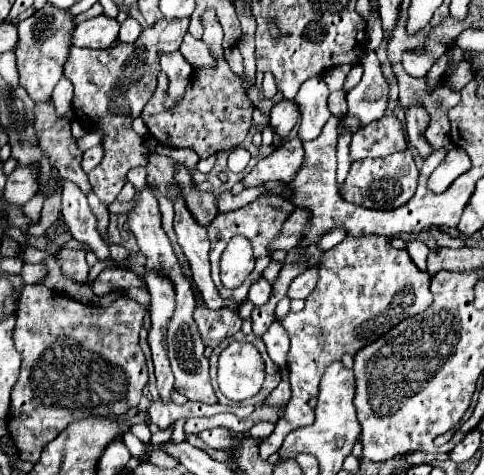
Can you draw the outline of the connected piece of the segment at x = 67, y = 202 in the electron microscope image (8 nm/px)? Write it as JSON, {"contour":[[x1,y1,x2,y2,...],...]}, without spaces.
{"contour":[[65,180,65,186,63,186,61,214,67,222,73,238,77,238,81,242,87,242,89,248,97,254,99,260,111,258,105,240,95,230,95,216,93,216,89,204,87,204,85,194,69,180]]}

